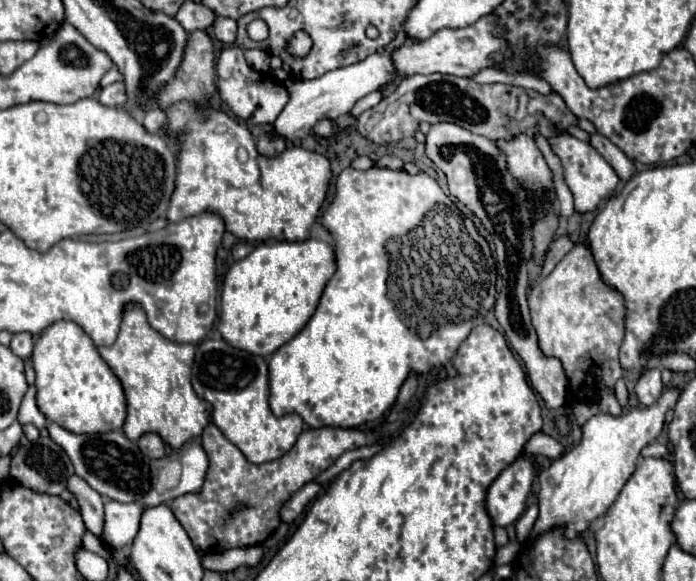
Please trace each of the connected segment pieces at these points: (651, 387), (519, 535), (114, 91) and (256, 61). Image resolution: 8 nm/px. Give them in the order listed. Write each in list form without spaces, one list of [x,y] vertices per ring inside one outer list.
[[[648,368],[642,372],[640,380],[636,382],[636,396],[638,396],[638,402],[642,406],[650,406],[658,400],[660,392],[662,392],[662,376],[660,376],[660,370],[658,368]]]
[[[528,506],[526,512],[518,518],[518,522],[516,522],[516,540],[520,544],[530,536],[536,518],[538,518],[538,506]]]
[[[114,82],[106,88],[102,88],[100,92],[100,104],[110,106],[110,108],[122,108],[126,102],[126,92],[124,92],[124,84],[122,82]]]
[[[252,48],[252,50],[244,50],[244,58],[248,62],[250,68],[256,68],[258,72],[268,72],[270,70],[270,54],[260,50],[260,48]]]

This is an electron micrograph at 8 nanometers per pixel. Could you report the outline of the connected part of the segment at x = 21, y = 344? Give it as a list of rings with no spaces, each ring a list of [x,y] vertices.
[[[20,332],[20,334],[14,334],[12,336],[12,342],[10,342],[10,348],[16,356],[20,356],[22,360],[26,360],[30,354],[32,354],[32,348],[34,348],[34,338],[32,334],[28,332]]]

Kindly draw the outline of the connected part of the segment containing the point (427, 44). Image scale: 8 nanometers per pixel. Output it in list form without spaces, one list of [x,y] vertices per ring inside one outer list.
[[[490,14],[490,16],[482,16],[476,24],[470,24],[460,30],[440,30],[430,40],[424,40],[420,44],[406,42],[404,46],[392,52],[394,70],[400,78],[414,74],[436,74],[436,72],[452,74],[452,76],[472,76],[482,68],[494,66],[490,54],[496,50],[502,52],[504,58],[510,58],[512,50],[510,46],[506,46],[504,40],[494,36],[496,30],[500,30],[500,26],[496,24],[496,18]]]

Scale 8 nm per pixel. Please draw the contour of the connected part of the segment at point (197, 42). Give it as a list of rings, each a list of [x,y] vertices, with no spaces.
[[[196,30],[190,34],[184,60],[176,72],[176,76],[160,90],[160,108],[168,108],[174,102],[190,100],[196,104],[206,104],[210,96],[216,92],[216,70],[214,70],[214,54],[212,54],[212,42],[206,32]]]

